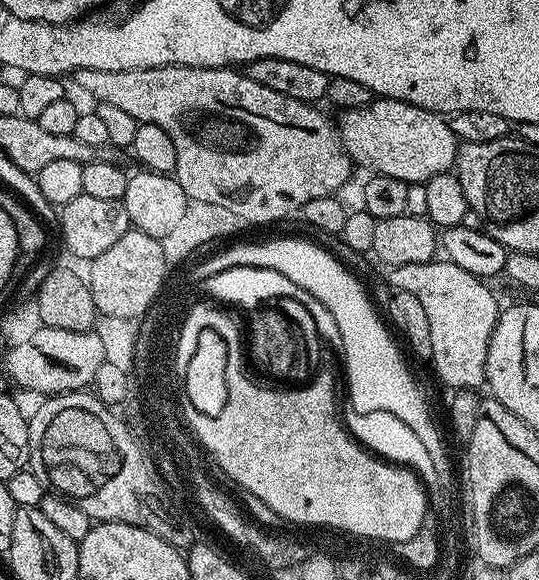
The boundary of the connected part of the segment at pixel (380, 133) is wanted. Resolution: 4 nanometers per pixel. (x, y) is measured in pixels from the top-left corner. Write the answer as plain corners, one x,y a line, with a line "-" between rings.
375,98
372,99
371,103
365,108
349,108
342,113
343,116
340,120
337,120
337,135
339,137
340,144
343,145
345,151
347,151
348,156
351,157
352,161
356,165
359,164
363,168
368,168
366,171
371,174
378,174
381,176
388,176
389,178
401,178
407,184
426,184
429,178
433,178
437,174
442,172
450,172
455,166
455,156
459,152
460,141
455,140
455,132
446,124
444,117
437,112
430,112
424,108
418,108
412,104
406,104
400,100
388,100
386,98

